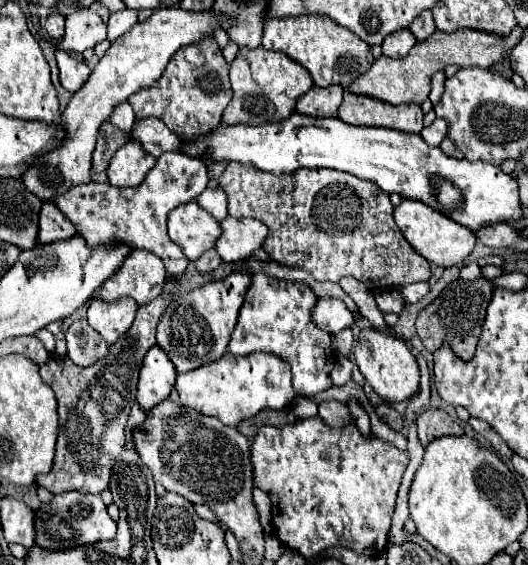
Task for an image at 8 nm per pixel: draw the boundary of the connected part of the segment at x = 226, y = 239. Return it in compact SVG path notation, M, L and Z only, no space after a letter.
M228 217L222 223L222 235L216 241L216 251L226 263L248 259L262 247L268 227L258 219L234 219Z

